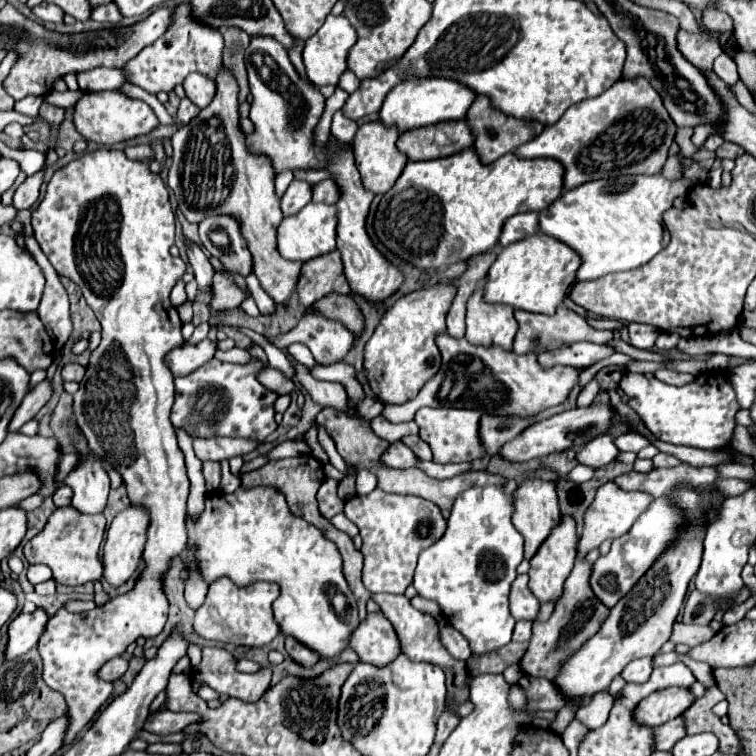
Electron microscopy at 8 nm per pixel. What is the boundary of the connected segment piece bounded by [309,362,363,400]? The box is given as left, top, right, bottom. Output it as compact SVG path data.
M337 362L337 364L329 364L329 366L321 366L315 364L313 368L309 368L313 378L321 378L321 380L333 380L333 382L341 382L349 394L351 400L359 400L363 396L361 384L355 378L355 370L349 364Z

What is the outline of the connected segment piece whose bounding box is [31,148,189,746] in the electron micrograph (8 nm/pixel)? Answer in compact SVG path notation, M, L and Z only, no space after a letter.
M99 148L87 152L81 158L55 170L47 184L45 198L31 212L31 226L35 238L57 270L57 274L73 280L97 320L101 322L101 344L91 352L87 374L81 380L81 388L75 392L73 418L87 438L89 448L113 464L123 476L129 500L143 504L151 514L147 530L147 544L143 552L145 568L139 574L131 592L109 600L105 606L97 606L89 612L67 612L61 608L47 624L37 648L43 658L43 680L49 688L63 692L67 700L69 726L63 744L73 744L77 734L93 720L99 708L109 700L113 682L97 678L99 668L125 652L125 648L137 638L157 636L167 622L167 598L163 592L163 578L171 566L171 560L187 550L187 496L189 478L185 470L183 452L177 446L175 428L169 420L173 406L173 374L165 364L165 354L177 346L183 346L181 318L177 308L169 302L169 292L177 280L185 274L185 262L173 258L169 248L175 244L175 214L169 204L169 192L159 174L149 172L147 162L133 162L121 150Z

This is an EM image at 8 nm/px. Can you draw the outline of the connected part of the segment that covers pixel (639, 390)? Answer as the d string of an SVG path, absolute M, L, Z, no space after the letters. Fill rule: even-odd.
M705 370L685 386L669 386L653 376L627 372L619 388L627 394L627 404L641 416L649 432L659 440L701 450L719 450L731 444L737 426L735 414L739 412L739 404L729 382L729 374Z

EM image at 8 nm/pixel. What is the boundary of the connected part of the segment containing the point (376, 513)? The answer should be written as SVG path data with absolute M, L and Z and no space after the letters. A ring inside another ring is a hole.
M375 488L367 496L349 498L343 512L359 528L359 536L363 538L363 584L373 594L403 594L413 582L419 554L435 544L447 528L447 522L435 504L429 504L417 496L387 494L381 488Z

